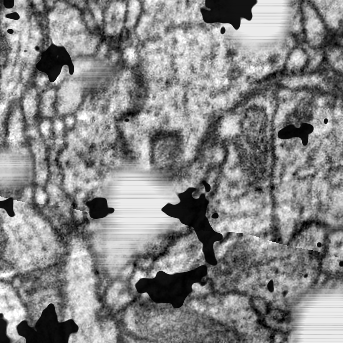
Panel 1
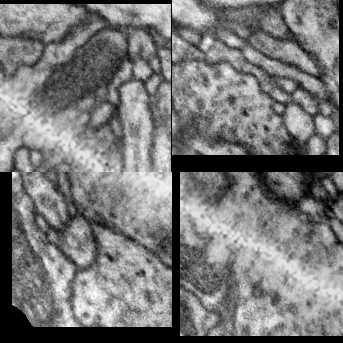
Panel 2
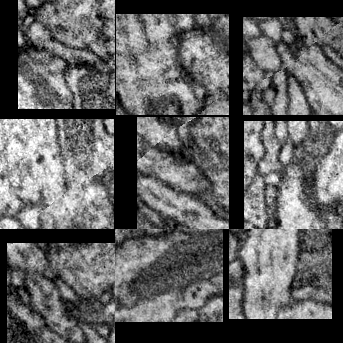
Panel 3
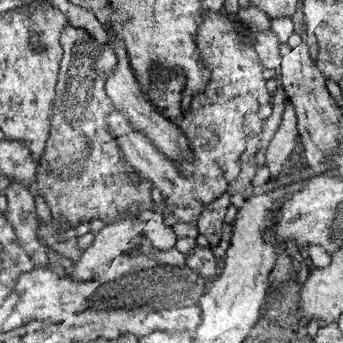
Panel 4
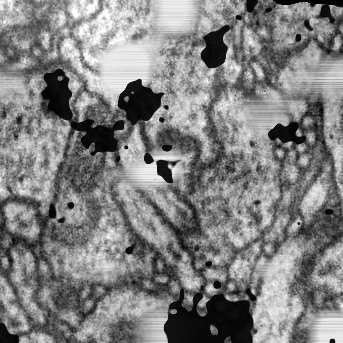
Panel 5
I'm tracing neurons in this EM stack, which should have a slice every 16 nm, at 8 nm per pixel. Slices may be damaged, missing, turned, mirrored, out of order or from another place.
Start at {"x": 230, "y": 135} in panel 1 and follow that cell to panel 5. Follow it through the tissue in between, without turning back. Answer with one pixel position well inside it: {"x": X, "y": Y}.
{"x": 84, "y": 236}

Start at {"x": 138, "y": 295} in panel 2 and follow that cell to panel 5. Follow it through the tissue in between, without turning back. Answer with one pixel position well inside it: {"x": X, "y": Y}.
{"x": 26, "y": 118}

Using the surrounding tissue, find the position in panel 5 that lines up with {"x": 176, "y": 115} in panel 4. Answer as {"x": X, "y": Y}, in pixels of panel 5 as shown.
{"x": 184, "y": 186}

